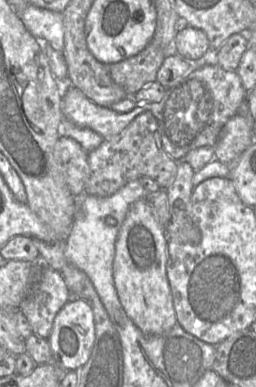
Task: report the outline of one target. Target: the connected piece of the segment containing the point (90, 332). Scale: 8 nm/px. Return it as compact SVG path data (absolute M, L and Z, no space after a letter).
M78 299L67 302L56 314L48 337L52 363L66 371L78 371L89 359L95 340L94 315L90 305Z

